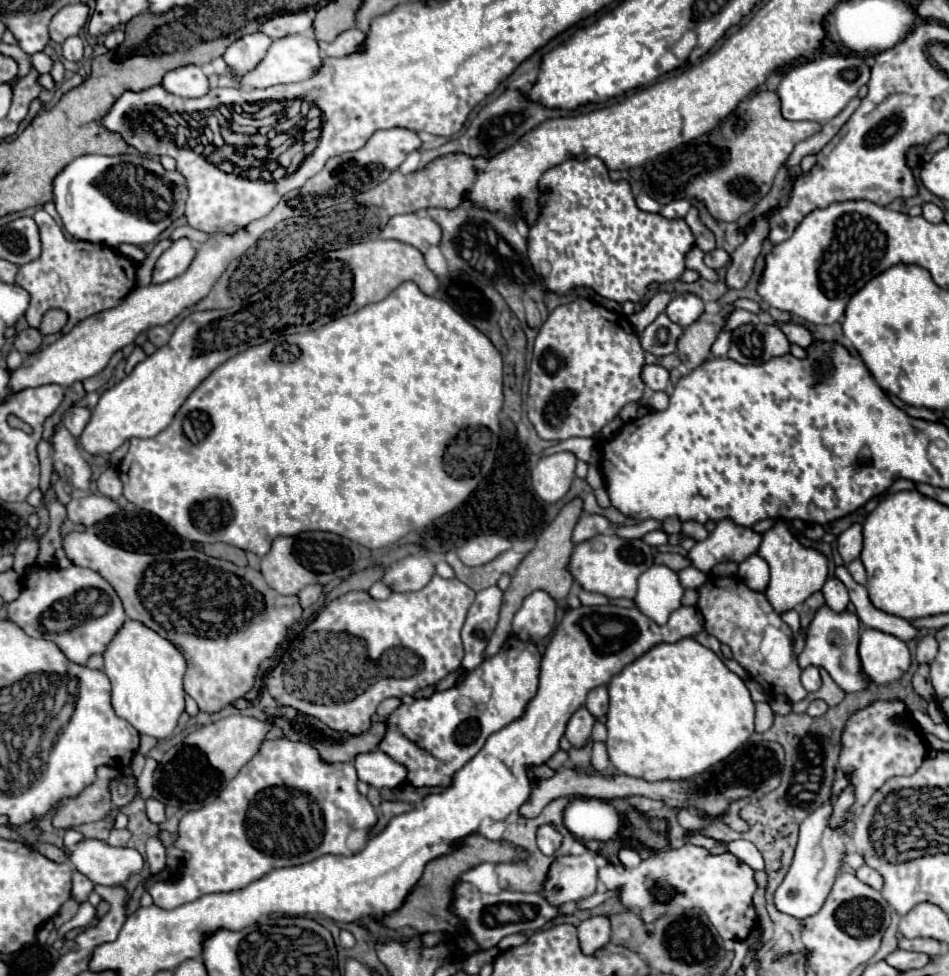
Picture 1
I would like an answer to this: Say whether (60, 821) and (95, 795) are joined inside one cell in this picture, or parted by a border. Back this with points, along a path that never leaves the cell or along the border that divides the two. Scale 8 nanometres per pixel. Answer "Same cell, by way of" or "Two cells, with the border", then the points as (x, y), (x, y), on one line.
Same cell, by way of (76, 806)

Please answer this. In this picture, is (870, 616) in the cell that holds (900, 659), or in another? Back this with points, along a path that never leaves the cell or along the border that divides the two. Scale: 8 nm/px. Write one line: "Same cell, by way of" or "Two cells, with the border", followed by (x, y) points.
Two cells, with the border (862, 628), (875, 628), (876, 630), (881, 630), (882, 632), (893, 634), (894, 636), (900, 638), (900, 640), (904, 640), (904, 642), (907, 643)

